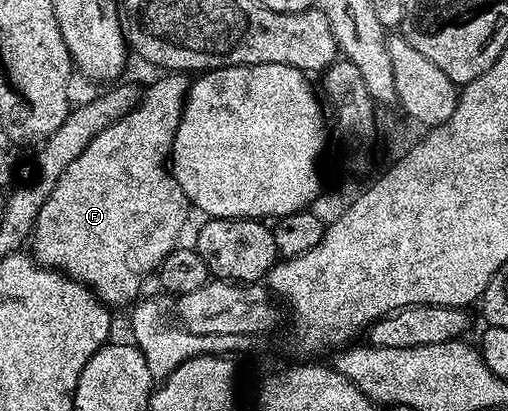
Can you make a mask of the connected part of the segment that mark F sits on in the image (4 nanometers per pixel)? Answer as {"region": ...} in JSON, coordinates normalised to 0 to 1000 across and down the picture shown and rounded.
{"region":[[[362,175],[319,180],[280,229],[272,260],[244,277],[169,355],[150,394],[118,423],[94,491],[75,523],[63,567],[63,620],[87,652],[128,662],[156,691],[169,693],[203,740],[262,742],[287,679],[309,664],[327,620],[352,601],[358,552],[366,545],[370,489],[331,406],[335,355],[354,302],[366,234],[374,226],[376,187]]]}

